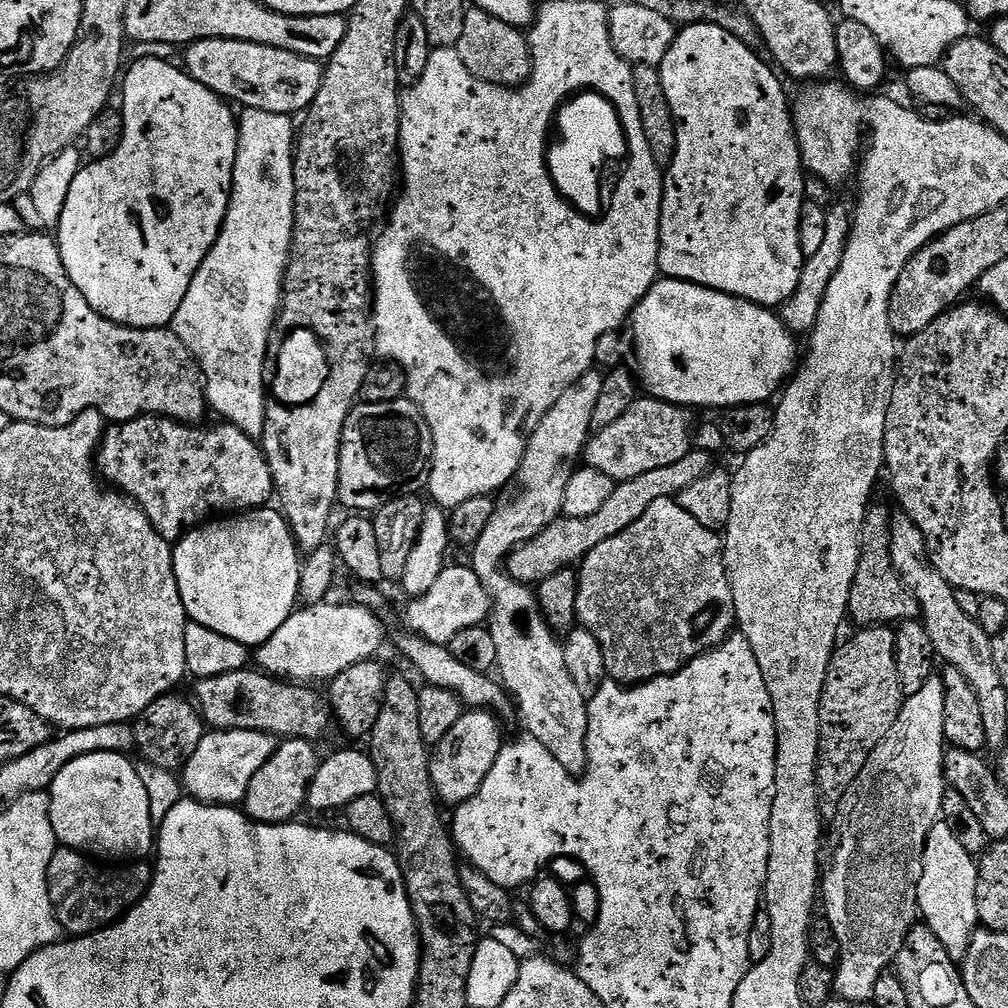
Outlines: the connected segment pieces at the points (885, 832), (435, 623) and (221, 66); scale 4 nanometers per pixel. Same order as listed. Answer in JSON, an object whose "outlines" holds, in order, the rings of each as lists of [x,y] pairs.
{"outlines":[[[[933,674],[918,690],[918,694],[907,697],[904,705],[900,708],[898,718],[894,718],[894,726],[890,726],[890,734],[878,742],[876,749],[870,754],[862,774],[850,782],[850,786],[840,797],[836,808],[836,849],[832,852],[832,861],[827,861],[826,871],[822,876],[822,908],[826,911],[826,918],[836,935],[836,942],[840,954],[840,960],[834,965],[834,992],[839,999],[849,1000],[850,1002],[862,1002],[867,1005],[874,994],[874,982],[883,972],[889,971],[890,965],[895,961],[898,950],[902,950],[902,942],[908,936],[908,931],[913,928],[914,921],[918,916],[918,886],[916,881],[918,873],[922,870],[922,858],[924,857],[924,847],[926,838],[935,824],[941,823],[942,817],[942,798],[946,791],[946,781],[944,778],[944,754],[946,751],[946,741],[944,739],[944,727],[942,726],[942,706],[944,705],[944,682],[939,675]]],[[[446,566],[442,574],[438,574],[438,582],[430,586],[424,596],[407,601],[408,609],[404,612],[404,624],[409,633],[423,637],[432,644],[445,646],[458,634],[458,630],[466,630],[470,626],[481,626],[489,619],[492,610],[492,597],[489,596],[478,574],[470,566],[452,568]]],[[[206,38],[187,45],[183,52],[182,67],[194,82],[202,82],[206,90],[218,94],[223,100],[272,114],[292,116],[303,113],[312,105],[314,98],[318,98],[324,78],[325,65],[321,61],[254,42]]]]}

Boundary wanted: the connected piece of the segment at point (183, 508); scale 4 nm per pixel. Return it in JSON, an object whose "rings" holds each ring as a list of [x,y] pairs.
{"rings":[[[139,416],[116,422],[104,433],[98,449],[98,472],[113,489],[123,490],[150,518],[154,530],[162,538],[175,542],[192,529],[225,514],[243,514],[265,507],[273,499],[274,485],[264,449],[238,426],[216,422],[213,428],[179,424],[165,416]]]}

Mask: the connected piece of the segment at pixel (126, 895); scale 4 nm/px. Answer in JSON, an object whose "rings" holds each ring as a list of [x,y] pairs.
{"rings":[[[57,847],[54,858],[50,858],[48,893],[61,929],[69,937],[75,938],[89,936],[92,932],[100,932],[115,924],[148,893],[148,888],[152,884],[154,868],[151,863],[144,863],[148,862],[101,862],[99,859],[89,858],[85,853],[74,852],[71,848]]]}

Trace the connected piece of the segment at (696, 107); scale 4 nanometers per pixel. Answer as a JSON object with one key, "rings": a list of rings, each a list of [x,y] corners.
{"rings":[[[689,24],[677,31],[676,41],[670,46],[666,58],[658,66],[662,86],[670,102],[672,116],[676,119],[676,153],[671,164],[663,173],[664,193],[660,211],[660,270],[667,279],[685,280],[715,292],[725,292],[728,296],[736,296],[739,300],[749,300],[752,304],[776,310],[787,302],[790,294],[794,294],[794,290],[798,290],[798,278],[804,269],[806,257],[802,254],[798,242],[798,222],[800,211],[806,202],[806,196],[804,196],[806,169],[800,158],[800,144],[796,141],[790,100],[788,104],[787,98],[784,97],[784,88],[780,85],[781,77],[771,67],[768,69],[756,55],[753,49],[738,42],[734,34],[726,34],[726,30],[718,26]]]}

